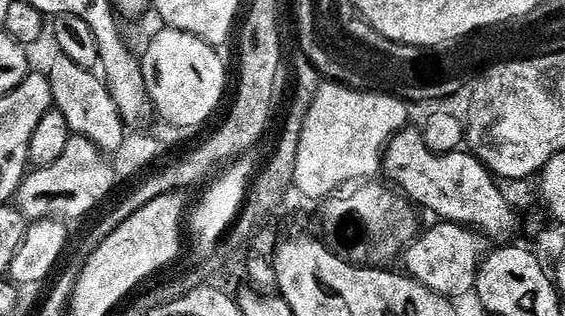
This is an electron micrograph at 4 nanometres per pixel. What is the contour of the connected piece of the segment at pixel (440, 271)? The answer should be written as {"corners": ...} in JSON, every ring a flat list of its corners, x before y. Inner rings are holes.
{"corners":[[439,222,425,231,406,247,403,255,404,271,436,294,450,300,469,295,476,289,477,274,486,254,490,251,490,241,480,231,453,222]]}

